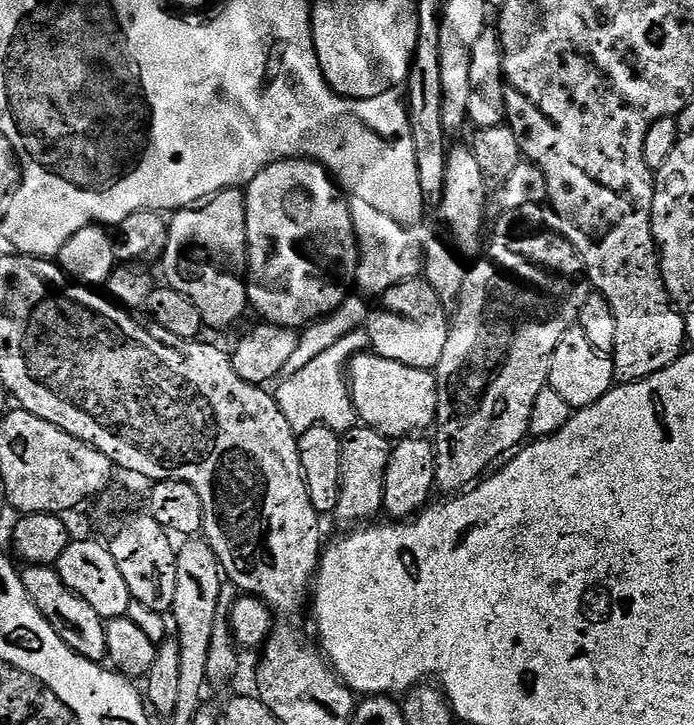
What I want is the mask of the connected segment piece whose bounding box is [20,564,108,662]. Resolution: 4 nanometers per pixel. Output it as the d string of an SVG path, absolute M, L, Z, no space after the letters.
M28 564L20 572L20 577L26 586L26 594L30 594L34 606L38 606L42 618L46 618L46 622L50 622L50 626L54 626L58 638L62 638L62 642L66 642L66 646L70 646L70 650L74 650L87 660L107 661L105 620L83 598L78 598L78 594L74 594L74 590L70 590L70 586L66 586L66 582L62 582L55 567L47 564Z

